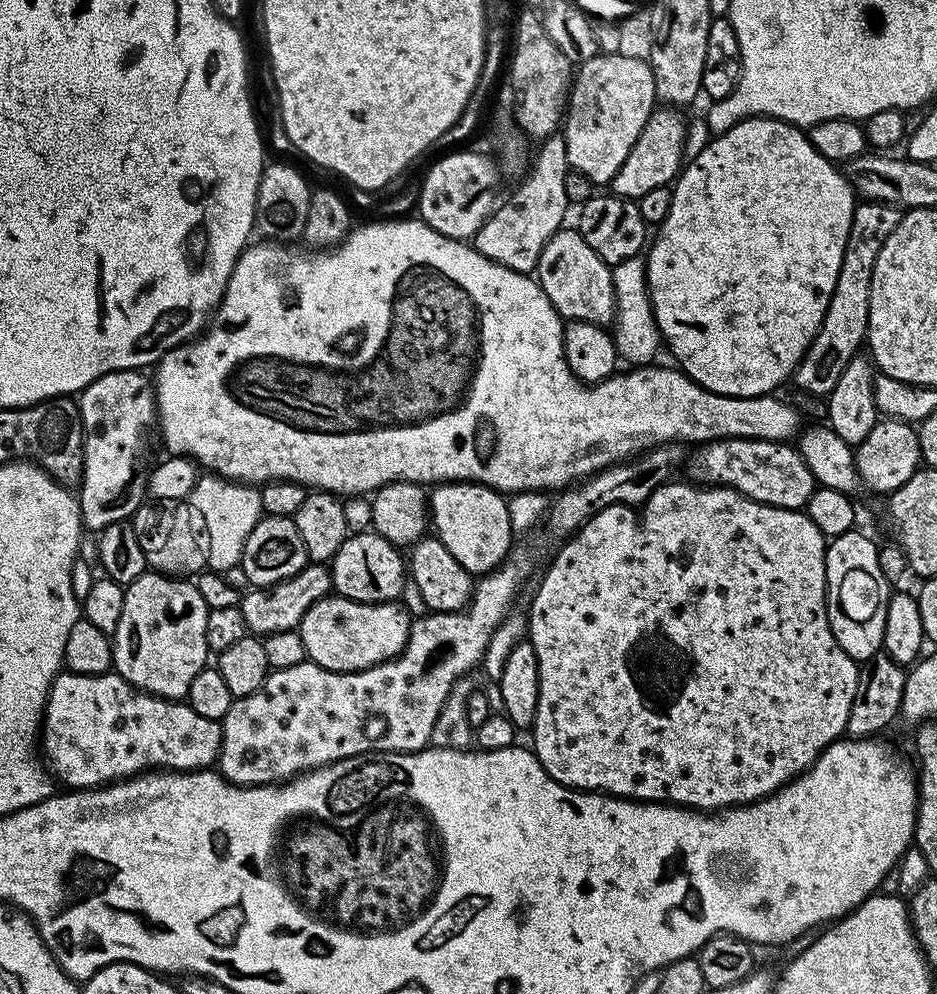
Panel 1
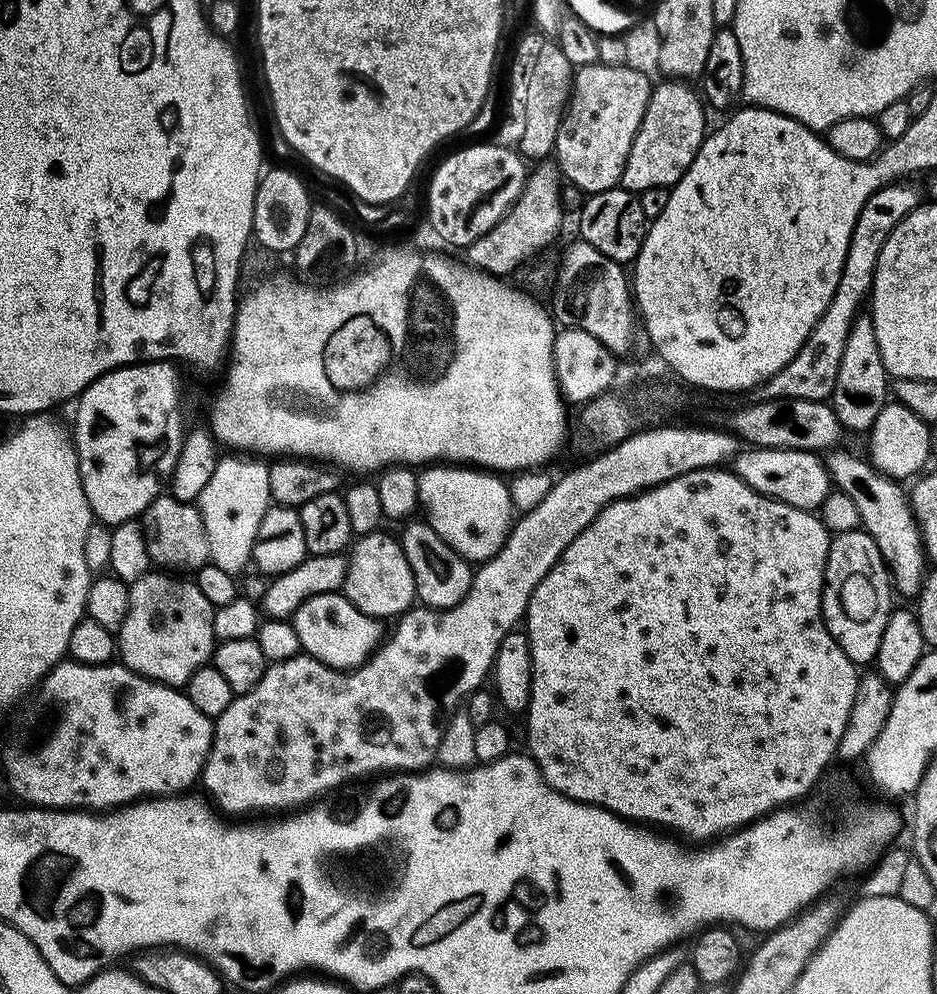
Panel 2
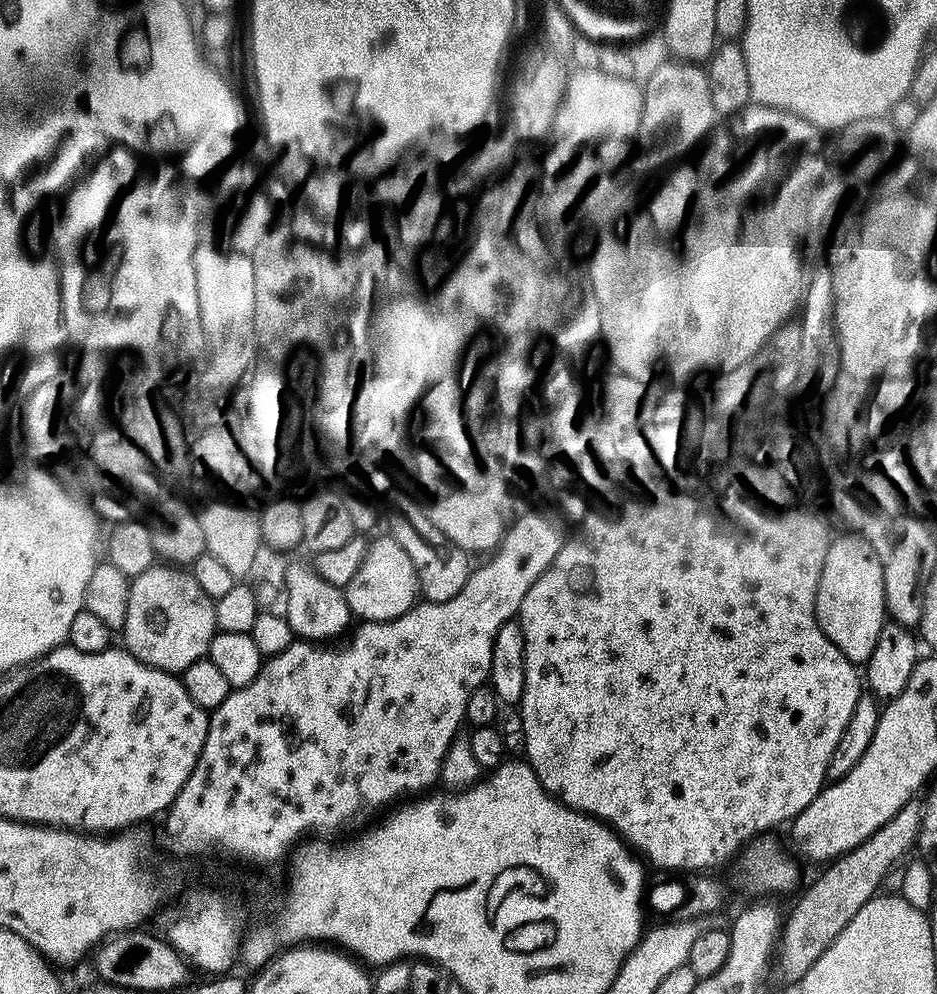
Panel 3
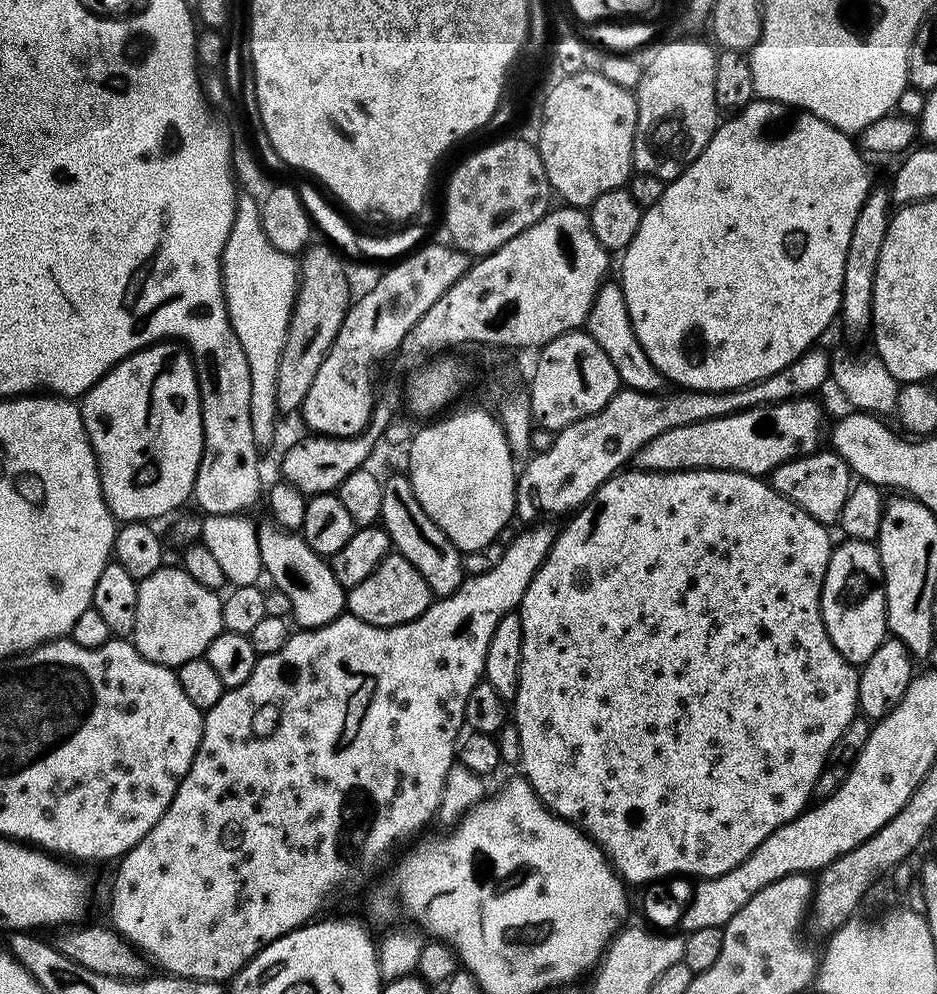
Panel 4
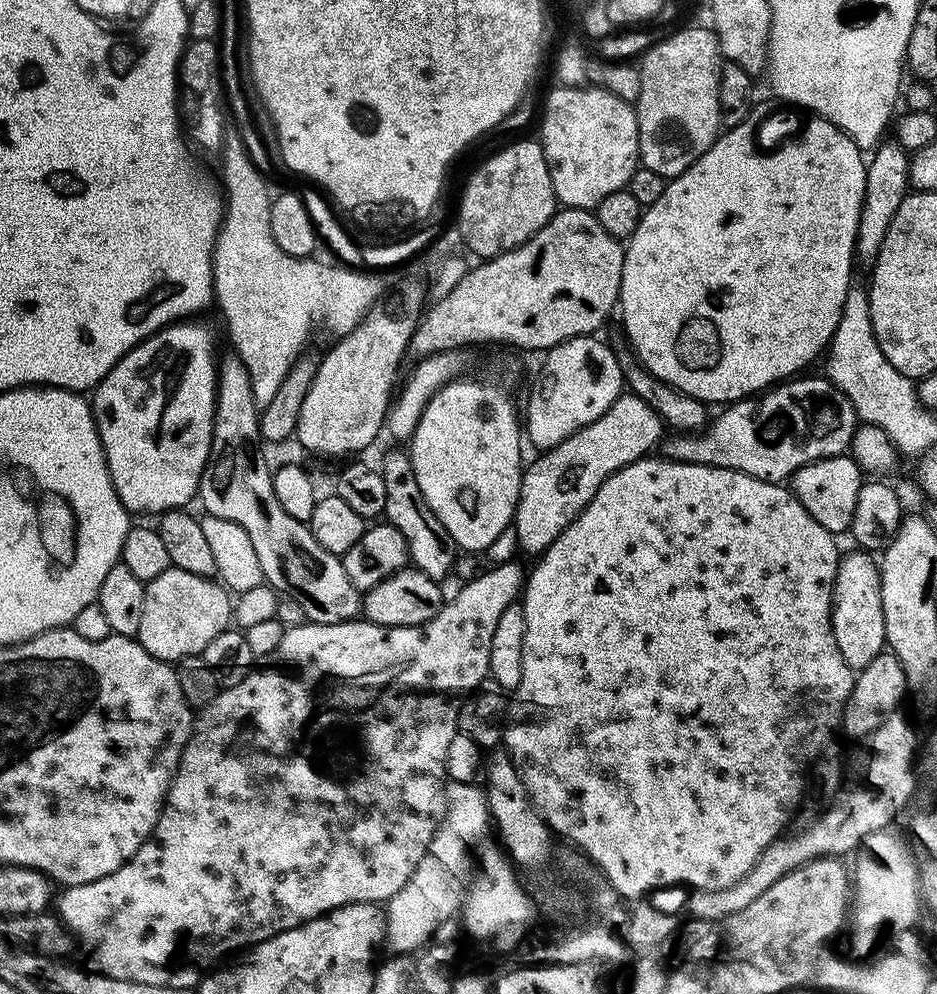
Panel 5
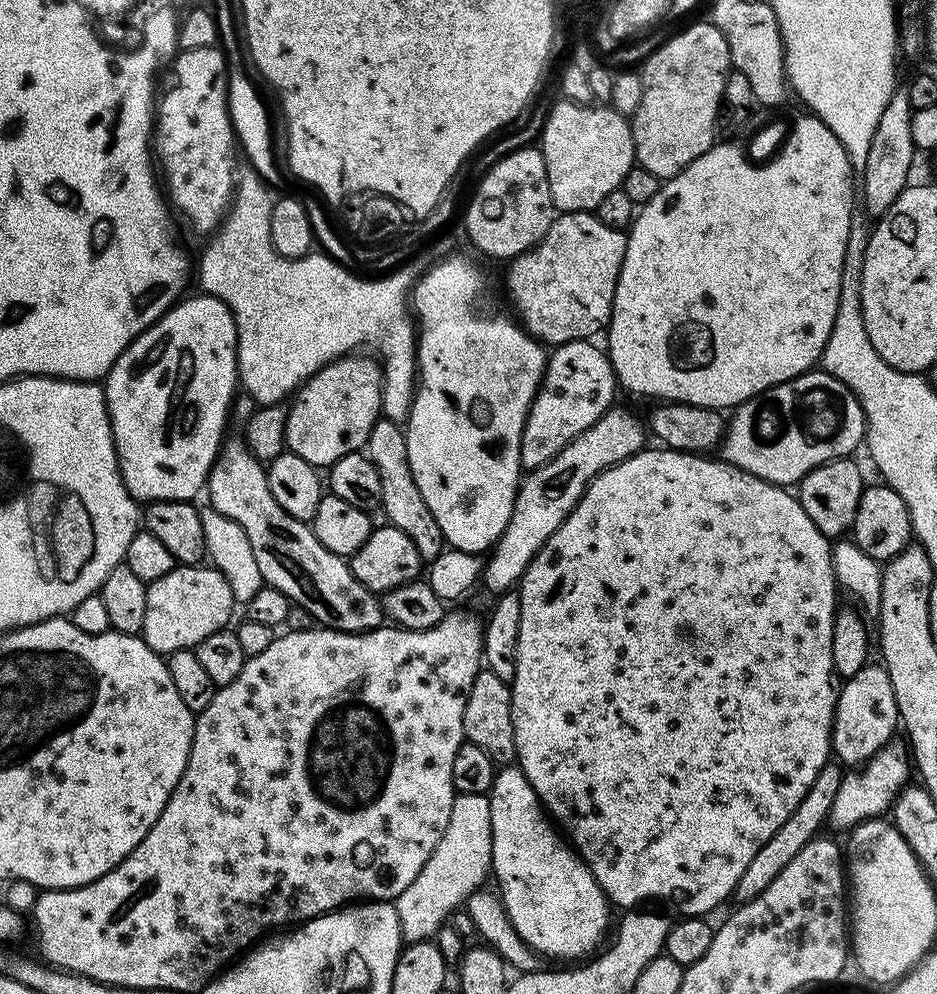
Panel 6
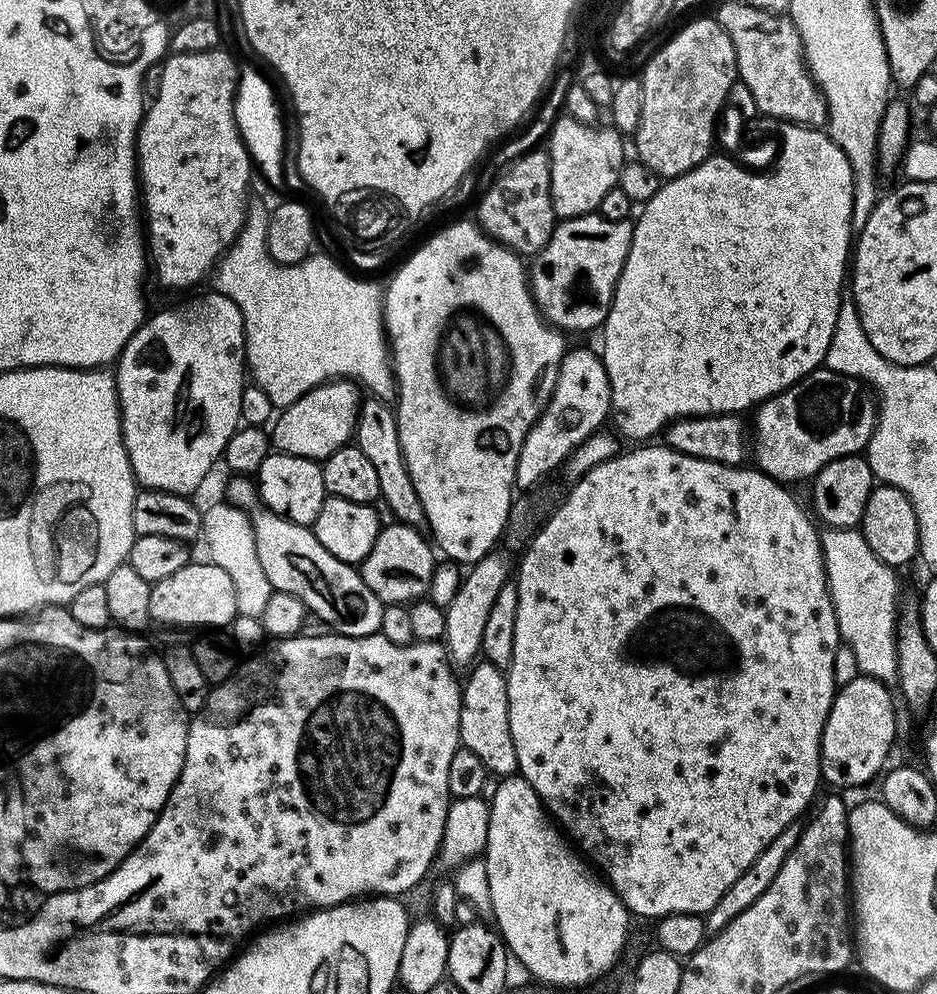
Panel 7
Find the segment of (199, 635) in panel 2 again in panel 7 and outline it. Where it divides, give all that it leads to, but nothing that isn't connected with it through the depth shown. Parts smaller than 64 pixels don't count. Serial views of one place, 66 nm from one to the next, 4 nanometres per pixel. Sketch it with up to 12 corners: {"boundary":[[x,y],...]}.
{"boundary":[[190,562],[152,585],[168,628],[224,630],[236,619],[222,566]]}

